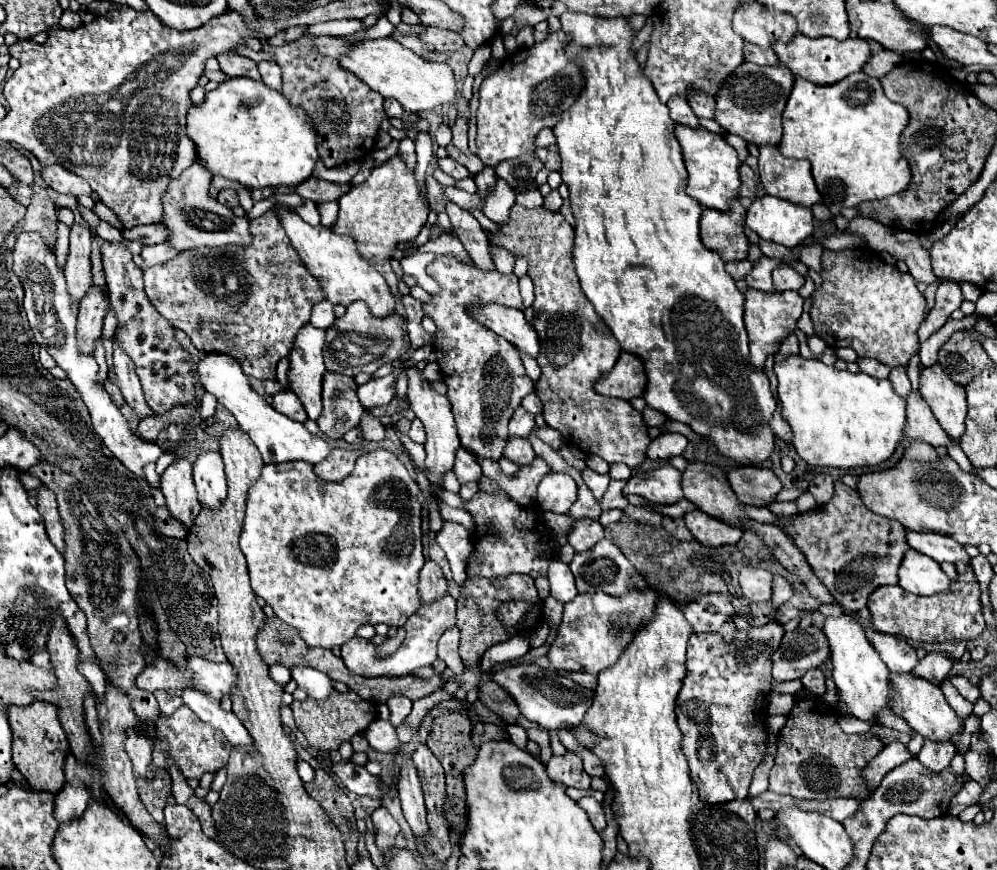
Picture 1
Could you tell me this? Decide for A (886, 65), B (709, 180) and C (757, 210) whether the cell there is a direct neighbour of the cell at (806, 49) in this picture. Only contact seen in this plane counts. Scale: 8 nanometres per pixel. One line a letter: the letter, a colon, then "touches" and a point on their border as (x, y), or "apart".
A: touches (865, 62)
B: apart
C: apart

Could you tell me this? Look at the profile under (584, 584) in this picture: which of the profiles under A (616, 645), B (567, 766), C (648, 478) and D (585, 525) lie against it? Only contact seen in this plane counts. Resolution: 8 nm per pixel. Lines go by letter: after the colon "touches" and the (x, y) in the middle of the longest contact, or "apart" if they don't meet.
A: touches (607, 593)
B: apart
C: apart
D: touches (589, 549)

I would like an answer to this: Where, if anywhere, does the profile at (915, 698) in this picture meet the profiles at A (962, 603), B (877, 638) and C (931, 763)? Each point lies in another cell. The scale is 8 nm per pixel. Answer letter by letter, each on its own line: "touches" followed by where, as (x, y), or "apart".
A: apart
B: touches (900, 674)
C: touches (937, 742)

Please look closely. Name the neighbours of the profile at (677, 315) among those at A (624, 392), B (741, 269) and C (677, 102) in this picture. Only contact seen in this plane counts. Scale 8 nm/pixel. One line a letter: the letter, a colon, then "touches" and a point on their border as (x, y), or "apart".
A: touches (643, 365)
B: touches (728, 273)
C: touches (669, 114)

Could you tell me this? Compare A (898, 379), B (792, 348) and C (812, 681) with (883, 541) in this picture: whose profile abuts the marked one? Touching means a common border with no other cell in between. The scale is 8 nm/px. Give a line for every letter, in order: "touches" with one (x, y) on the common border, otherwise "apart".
A: apart
B: apart
C: apart

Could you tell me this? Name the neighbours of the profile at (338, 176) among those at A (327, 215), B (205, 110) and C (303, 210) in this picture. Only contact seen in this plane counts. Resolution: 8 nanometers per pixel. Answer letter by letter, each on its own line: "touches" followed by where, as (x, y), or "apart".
A: apart
B: touches (314, 167)
C: apart

